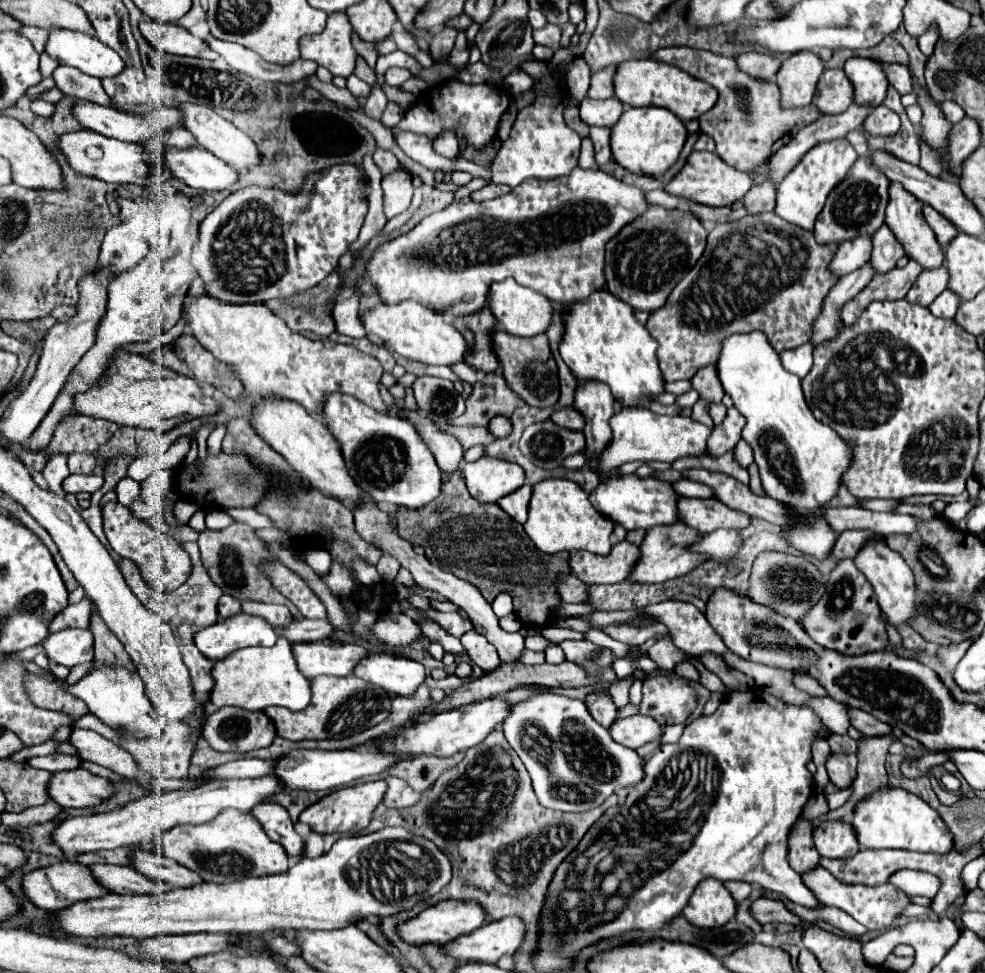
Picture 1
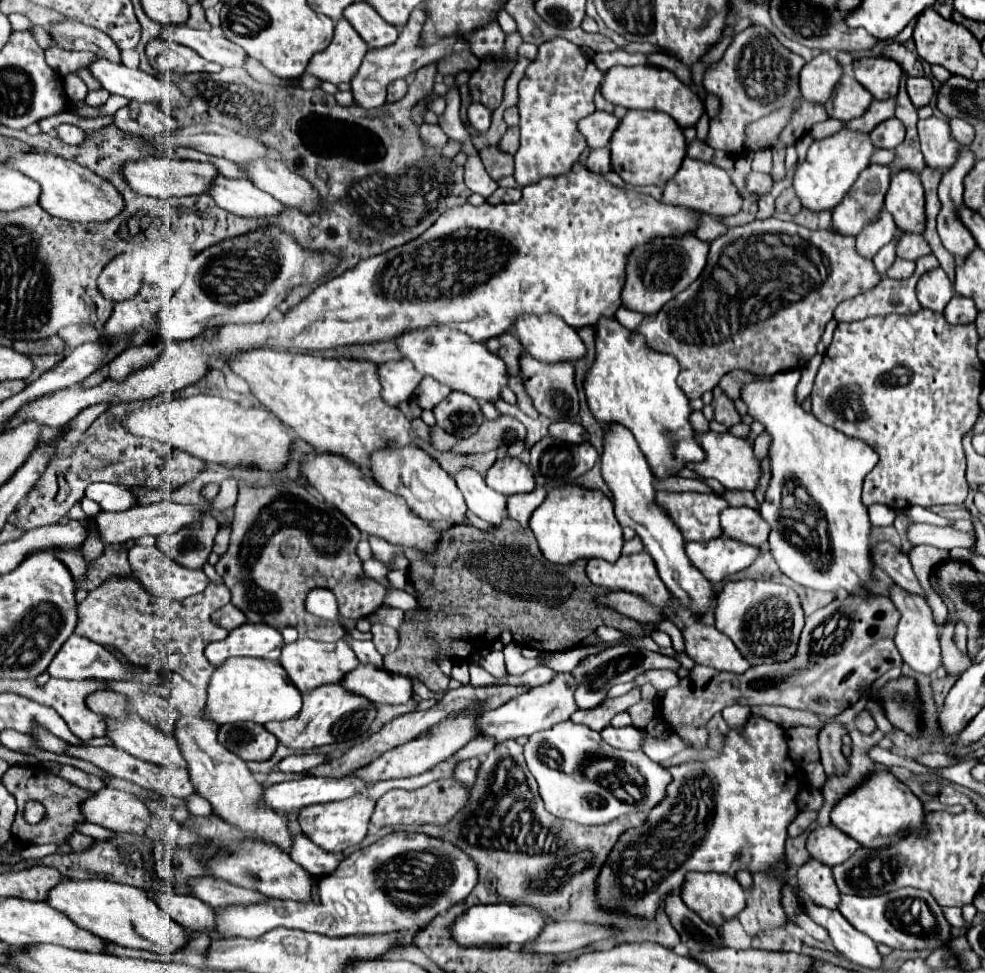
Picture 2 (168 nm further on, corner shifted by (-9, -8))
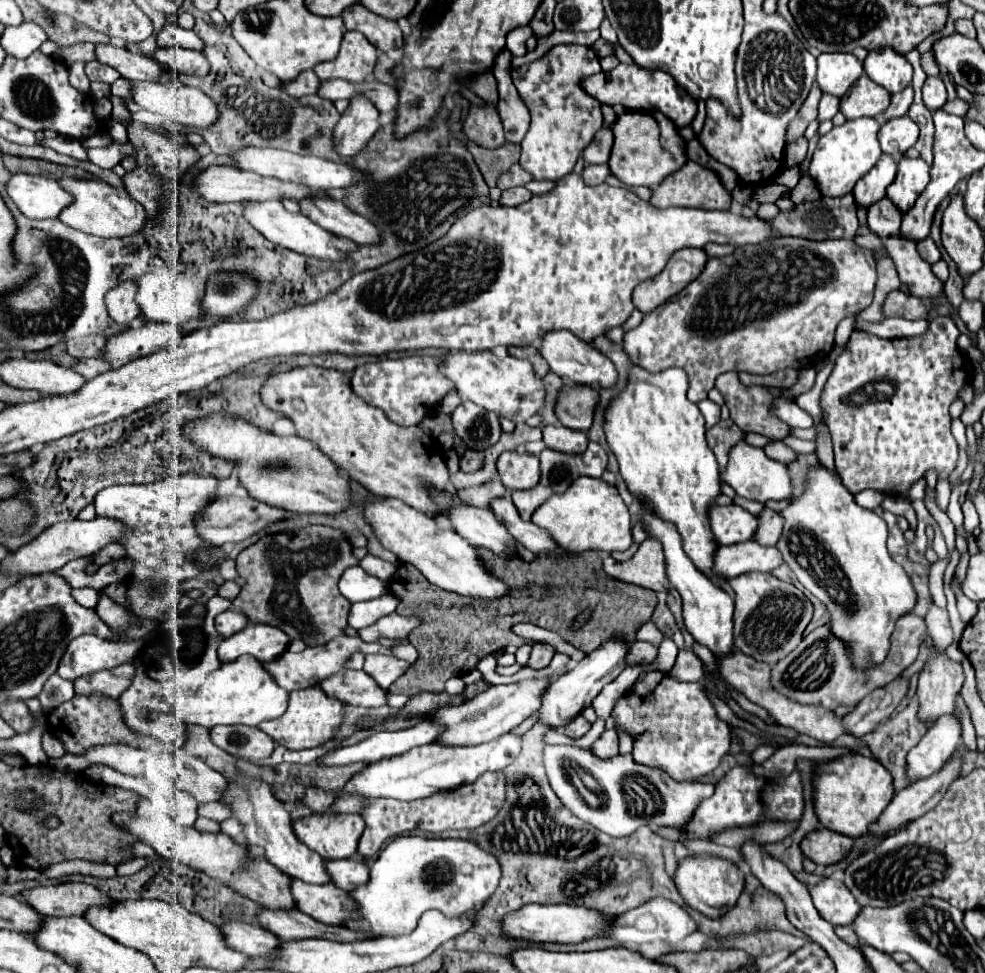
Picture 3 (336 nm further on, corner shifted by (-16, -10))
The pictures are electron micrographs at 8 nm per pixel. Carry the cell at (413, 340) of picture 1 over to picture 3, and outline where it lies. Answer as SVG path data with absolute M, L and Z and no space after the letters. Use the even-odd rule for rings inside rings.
M452 350L444 354L444 360L440 362L440 372L454 382L460 396L516 424L526 422L532 414L536 414L542 408L544 402L544 386L540 378L534 374L532 364L526 360L518 360L514 356L498 358L490 350L484 352Z

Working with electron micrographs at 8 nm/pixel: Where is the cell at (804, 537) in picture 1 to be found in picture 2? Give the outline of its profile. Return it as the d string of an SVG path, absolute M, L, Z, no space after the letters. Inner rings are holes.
M799 370L779 372L771 380L757 380L743 388L741 398L749 406L749 414L765 424L771 434L771 484L761 504L759 512L769 522L769 550L779 564L781 572L793 582L815 588L821 592L867 592L867 582L873 580L873 560L871 560L871 522L867 508L861 502L861 484L865 474L877 464L877 452L859 438L849 438L825 424L821 424L813 414L807 414L795 404L795 386L799 382ZM785 482L795 482L807 490L811 500L823 512L827 522L827 546L801 546L783 532L779 522L781 510L781 490Z

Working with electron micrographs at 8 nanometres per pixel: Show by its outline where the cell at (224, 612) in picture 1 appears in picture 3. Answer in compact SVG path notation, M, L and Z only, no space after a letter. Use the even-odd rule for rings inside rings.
M228 608L228 610L224 610L222 614L216 616L216 630L218 630L224 638L240 632L242 628L246 628L246 624L248 624L248 618L246 618L242 612L232 610L232 608Z

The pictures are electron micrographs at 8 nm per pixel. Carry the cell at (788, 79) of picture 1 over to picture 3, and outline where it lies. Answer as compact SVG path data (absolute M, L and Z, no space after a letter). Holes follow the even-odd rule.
M820 54L816 82L824 94L840 98L862 72L862 62L858 62L852 54Z

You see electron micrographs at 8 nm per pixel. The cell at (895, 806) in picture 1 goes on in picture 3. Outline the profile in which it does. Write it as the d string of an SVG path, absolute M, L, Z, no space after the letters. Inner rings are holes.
M862 754L844 756L820 764L818 776L814 778L814 796L816 796L816 814L820 822L834 832L840 832L850 838L862 838L868 834L872 822L880 818L888 802L894 798L892 774L876 760Z

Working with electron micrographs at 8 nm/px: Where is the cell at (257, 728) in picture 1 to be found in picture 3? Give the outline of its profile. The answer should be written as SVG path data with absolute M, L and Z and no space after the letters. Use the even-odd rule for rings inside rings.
M216 726L210 730L212 742L236 758L250 762L264 760L274 750L274 740L250 726Z

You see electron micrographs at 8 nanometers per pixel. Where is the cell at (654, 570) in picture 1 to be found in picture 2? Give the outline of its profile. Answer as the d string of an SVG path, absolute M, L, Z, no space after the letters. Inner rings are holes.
M723 536L709 542L687 542L685 552L691 564L709 582L717 584L727 576L749 568L757 558L759 548Z

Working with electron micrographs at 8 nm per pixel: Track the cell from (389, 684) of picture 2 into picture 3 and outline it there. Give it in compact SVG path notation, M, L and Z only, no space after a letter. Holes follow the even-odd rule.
M340 670L338 674L326 678L322 688L328 696L338 698L352 706L380 708L388 704L388 690L380 688L378 682L364 670Z

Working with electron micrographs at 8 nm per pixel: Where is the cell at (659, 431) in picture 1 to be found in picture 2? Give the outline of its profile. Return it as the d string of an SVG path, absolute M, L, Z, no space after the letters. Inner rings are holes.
M717 432L697 434L697 440L701 440L701 446L705 448L707 458L701 464L689 464L691 470L699 472L705 478L719 480L727 490L755 492L761 478L761 462L755 458L753 446L749 444L749 440L741 440L733 434L717 434Z

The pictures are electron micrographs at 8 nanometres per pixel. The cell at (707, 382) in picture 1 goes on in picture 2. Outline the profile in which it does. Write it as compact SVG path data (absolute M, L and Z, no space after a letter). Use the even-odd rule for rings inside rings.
M733 370L729 374L725 374L719 382L719 386L723 388L723 392L731 398L731 400L737 400L741 396L741 388L753 380L769 380L771 376L757 376L757 374L751 374L751 372L745 372L745 370Z

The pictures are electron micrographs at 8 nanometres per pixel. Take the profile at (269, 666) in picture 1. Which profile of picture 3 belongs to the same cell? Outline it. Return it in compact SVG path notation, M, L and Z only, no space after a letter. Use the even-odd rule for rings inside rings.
M240 656L234 662L222 664L214 670L202 690L190 700L190 714L186 718L188 724L198 724L204 728L214 728L218 724L246 724L258 726L264 720L280 718L288 706L288 692L276 686L276 680L262 668L262 662L256 658Z

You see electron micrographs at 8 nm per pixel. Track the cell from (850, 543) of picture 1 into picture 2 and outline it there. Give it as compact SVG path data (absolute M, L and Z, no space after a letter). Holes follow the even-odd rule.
M881 542L879 546L873 548L873 562L877 568L887 570L887 574L907 592L917 594L921 598L927 598L927 592L921 588L909 558L903 552L897 552L891 544Z

